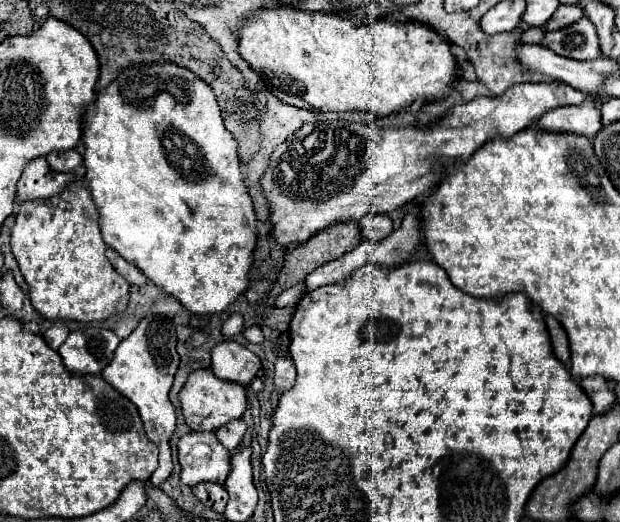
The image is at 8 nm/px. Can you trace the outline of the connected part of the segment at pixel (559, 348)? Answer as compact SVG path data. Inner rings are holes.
M545 316L545 322L547 322L547 328L549 328L549 334L551 334L551 342L553 342L553 350L557 354L557 358L563 362L563 364L569 364L569 340L567 340L567 334L563 330L563 326L559 324L557 318L553 316Z

